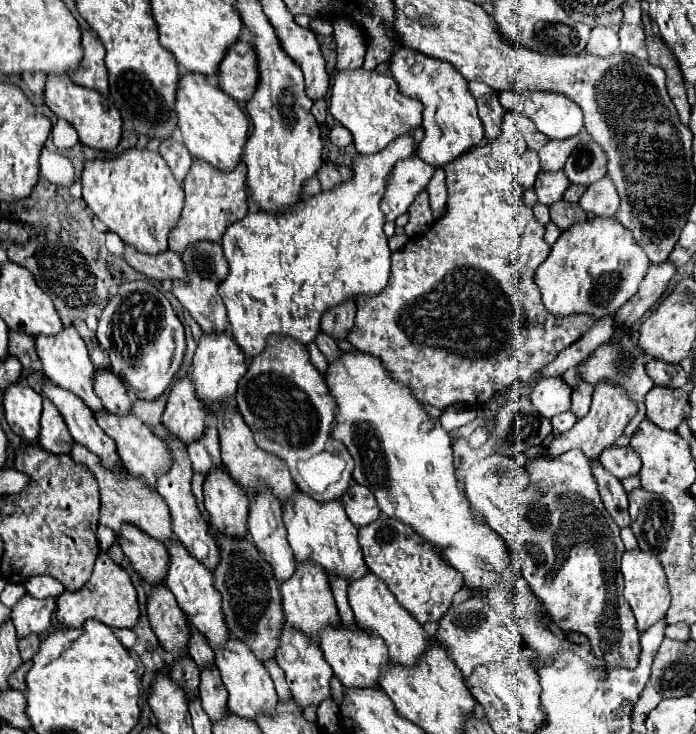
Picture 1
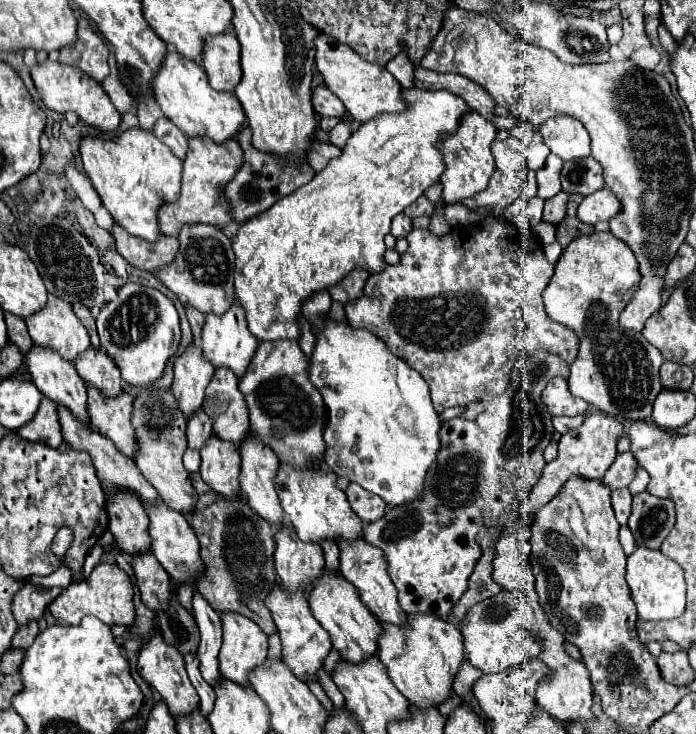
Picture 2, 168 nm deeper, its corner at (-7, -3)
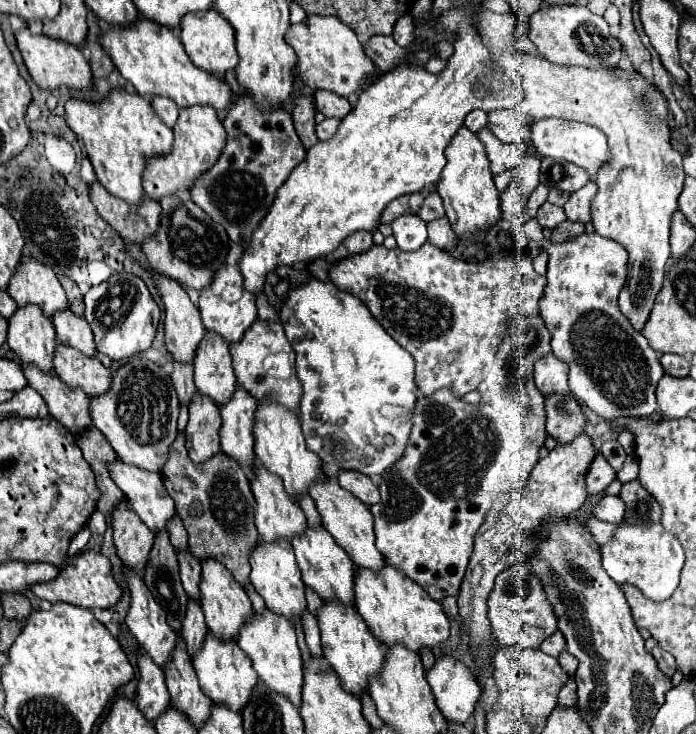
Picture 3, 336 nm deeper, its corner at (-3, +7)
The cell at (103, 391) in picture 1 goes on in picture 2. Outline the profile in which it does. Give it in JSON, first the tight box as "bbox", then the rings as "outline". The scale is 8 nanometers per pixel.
{"bbox":[75,348,123,396],"outline":[[[89,348],[87,354],[77,358],[75,368],[79,376],[89,384],[101,390],[107,396],[119,396],[123,394],[123,378],[119,374],[119,368],[103,350],[93,350]]]}

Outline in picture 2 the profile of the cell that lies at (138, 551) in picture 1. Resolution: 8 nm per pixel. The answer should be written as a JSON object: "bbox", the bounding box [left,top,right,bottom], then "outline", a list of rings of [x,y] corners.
{"bbox":[107,492,151,554],"outline":[[[117,492],[107,502],[109,530],[115,536],[115,544],[127,554],[143,554],[151,550],[149,518],[143,504],[131,492]]]}

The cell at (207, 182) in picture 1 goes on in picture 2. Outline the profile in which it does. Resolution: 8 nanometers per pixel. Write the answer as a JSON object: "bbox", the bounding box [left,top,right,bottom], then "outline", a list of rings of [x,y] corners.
{"bbox":[159,138,243,238],"outline":[[[189,138],[189,152],[183,162],[183,182],[181,196],[175,204],[165,204],[159,210],[159,228],[163,234],[177,238],[179,230],[187,224],[213,224],[217,228],[225,228],[233,222],[229,204],[223,198],[223,186],[231,182],[231,178],[239,172],[243,164],[243,148],[237,140],[229,140],[227,144],[215,144],[207,138]]]}

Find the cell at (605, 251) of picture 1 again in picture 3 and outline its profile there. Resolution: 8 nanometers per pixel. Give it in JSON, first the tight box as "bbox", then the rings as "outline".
{"bbox":[539,234,665,418],"outline":[[[581,234],[563,244],[543,242],[549,262],[547,262],[547,286],[539,300],[539,314],[551,332],[551,350],[557,358],[565,360],[569,366],[569,388],[571,394],[591,408],[601,418],[641,418],[657,410],[655,386],[665,374],[659,364],[659,354],[647,344],[643,334],[637,334],[633,326],[625,320],[617,306],[617,296],[627,278],[627,252],[621,244],[605,240],[603,236]]]}

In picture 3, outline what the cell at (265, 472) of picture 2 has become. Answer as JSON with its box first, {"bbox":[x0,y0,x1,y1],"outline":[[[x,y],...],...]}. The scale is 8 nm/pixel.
{"bbox":[221,386,255,468],"outline":[[[237,386],[231,400],[221,406],[221,450],[245,468],[251,468],[255,464],[253,412],[255,398],[241,386]]]}

